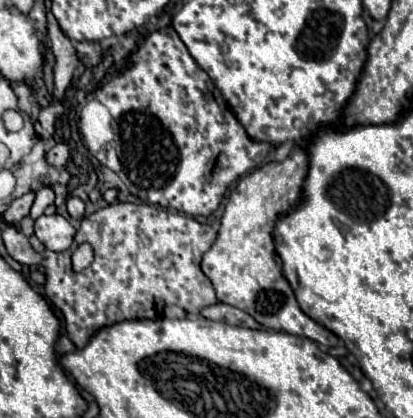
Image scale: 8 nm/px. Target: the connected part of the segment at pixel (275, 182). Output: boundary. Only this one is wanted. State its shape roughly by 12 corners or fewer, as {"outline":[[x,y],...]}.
{"outline":[[308,155],[242,177],[202,273],[264,329],[334,347],[302,313],[272,229]]}

